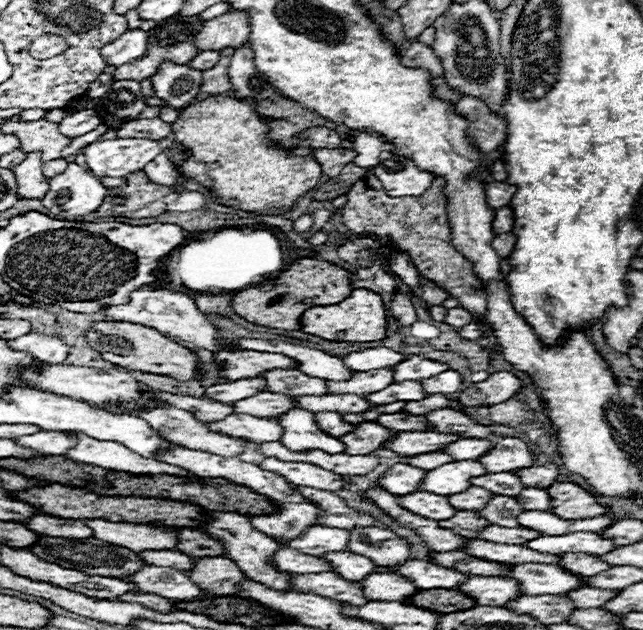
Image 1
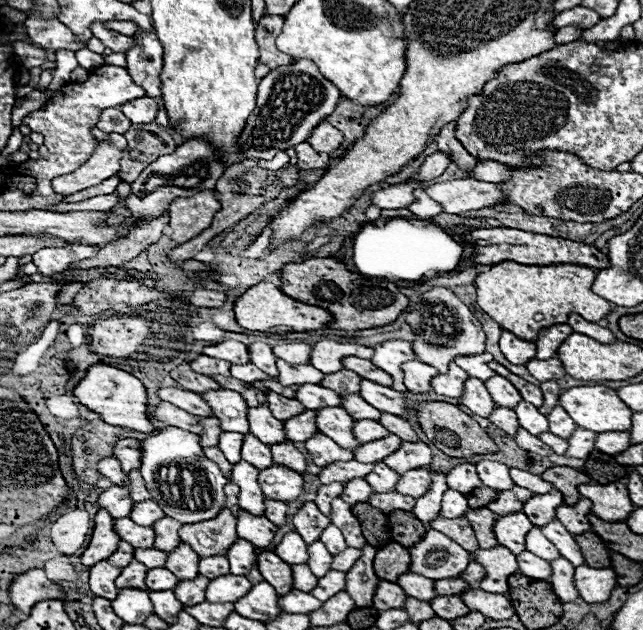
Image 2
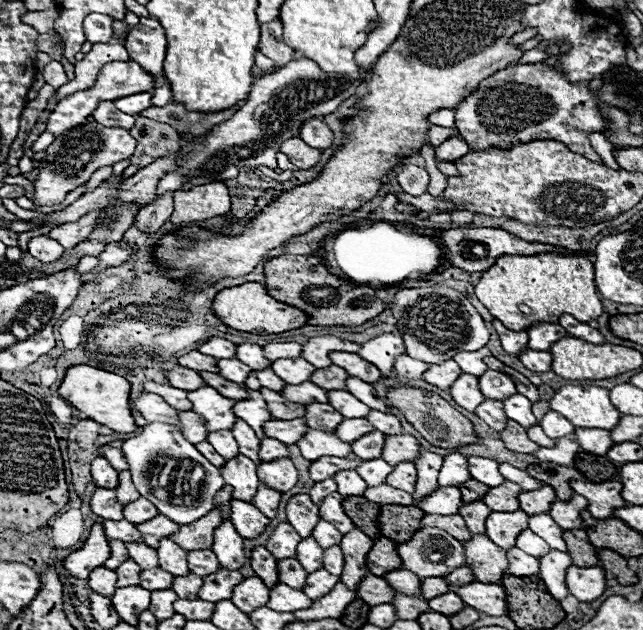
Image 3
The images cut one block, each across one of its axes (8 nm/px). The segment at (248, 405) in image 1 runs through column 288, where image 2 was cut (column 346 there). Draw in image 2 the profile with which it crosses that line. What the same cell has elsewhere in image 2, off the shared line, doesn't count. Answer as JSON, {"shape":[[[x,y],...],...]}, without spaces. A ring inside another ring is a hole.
{"shape":[[[350,394],[350,396],[344,396],[344,410],[348,410],[348,414],[352,414],[354,420],[360,420],[360,418],[380,418],[380,410],[376,410],[374,406],[370,406],[368,402],[364,402],[358,394]]]}

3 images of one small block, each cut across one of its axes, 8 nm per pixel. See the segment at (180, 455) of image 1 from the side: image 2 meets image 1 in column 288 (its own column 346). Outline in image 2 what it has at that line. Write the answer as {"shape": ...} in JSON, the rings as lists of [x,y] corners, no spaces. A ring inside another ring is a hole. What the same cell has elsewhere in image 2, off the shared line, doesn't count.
{"shape":[[[354,478],[344,484],[344,492],[340,494],[340,498],[344,498],[344,502],[348,504],[356,504],[356,502],[368,502],[372,494],[374,490],[372,486],[368,486],[368,482],[364,482],[364,478]]]}

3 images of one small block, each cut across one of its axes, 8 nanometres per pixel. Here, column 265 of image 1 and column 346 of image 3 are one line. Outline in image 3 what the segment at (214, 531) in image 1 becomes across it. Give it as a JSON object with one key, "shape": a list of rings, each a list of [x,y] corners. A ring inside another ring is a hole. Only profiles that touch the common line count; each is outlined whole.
{"shape":[[[352,528],[348,534],[342,536],[340,548],[344,554],[344,570],[342,570],[342,582],[350,588],[356,590],[360,584],[360,578],[368,574],[366,568],[366,554],[372,548],[372,538],[368,538],[360,528]]]}

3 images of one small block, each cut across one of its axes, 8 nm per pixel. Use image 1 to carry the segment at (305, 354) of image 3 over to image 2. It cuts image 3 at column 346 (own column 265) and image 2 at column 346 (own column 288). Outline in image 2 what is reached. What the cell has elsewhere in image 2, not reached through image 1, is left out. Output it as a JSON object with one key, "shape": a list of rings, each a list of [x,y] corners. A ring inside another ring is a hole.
{"shape":[[[320,340],[314,348],[312,348],[312,356],[310,356],[310,364],[314,368],[318,368],[324,374],[334,374],[338,370],[342,370],[342,360],[350,354],[356,354],[358,358],[368,358],[372,360],[374,356],[374,348],[368,346],[360,346],[360,344],[340,344],[334,340]]]}

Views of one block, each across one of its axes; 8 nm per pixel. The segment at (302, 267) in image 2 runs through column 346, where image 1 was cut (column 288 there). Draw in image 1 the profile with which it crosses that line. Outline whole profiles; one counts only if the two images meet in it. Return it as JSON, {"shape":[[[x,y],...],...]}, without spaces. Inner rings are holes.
{"shape":[[[300,258],[278,278],[262,282],[260,286],[250,286],[246,290],[240,290],[232,300],[232,308],[238,316],[242,316],[252,324],[282,328],[282,330],[300,330],[302,328],[300,318],[304,310],[312,306],[328,306],[344,300],[352,292],[350,284],[352,278],[344,268],[316,258]]]}

